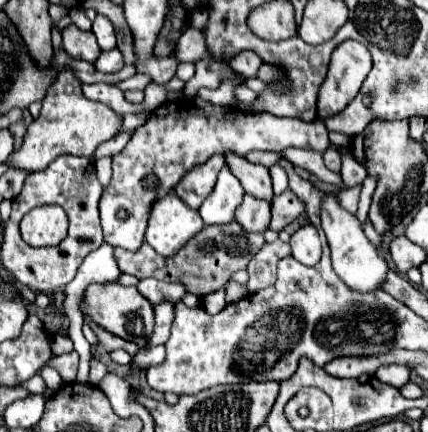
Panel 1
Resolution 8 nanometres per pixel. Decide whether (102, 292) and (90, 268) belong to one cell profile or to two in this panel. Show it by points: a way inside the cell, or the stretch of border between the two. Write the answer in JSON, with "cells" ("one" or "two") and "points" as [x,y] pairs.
{"cells":"two","points":[[85,319],[82,318],[82,313],[79,309],[79,303],[80,298],[82,298],[84,290],[86,289],[86,286],[94,282],[118,282]]}

